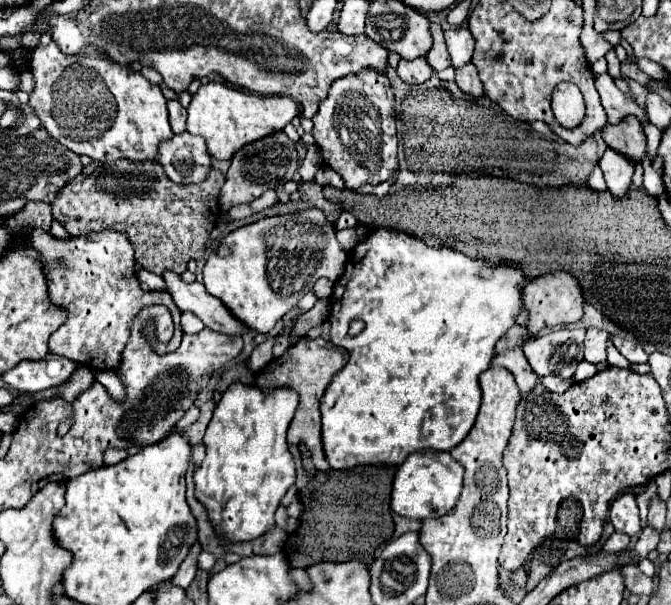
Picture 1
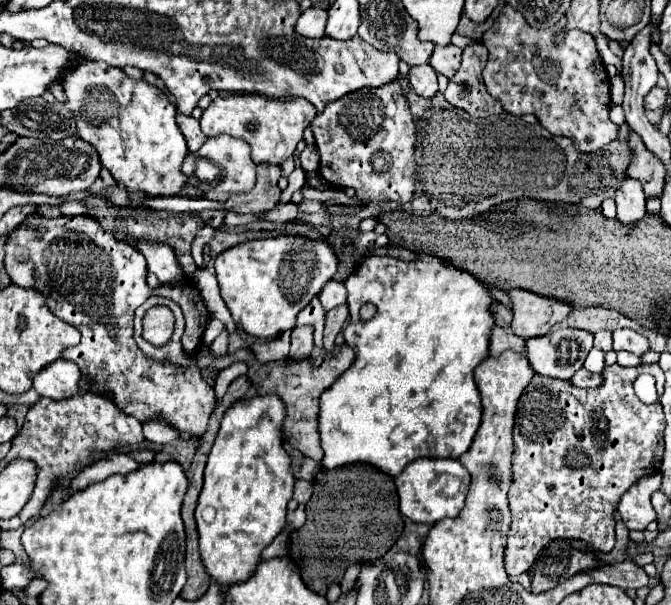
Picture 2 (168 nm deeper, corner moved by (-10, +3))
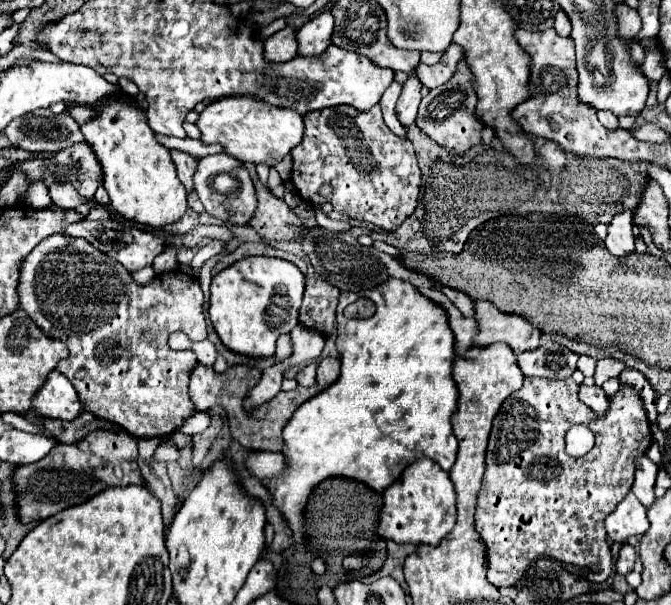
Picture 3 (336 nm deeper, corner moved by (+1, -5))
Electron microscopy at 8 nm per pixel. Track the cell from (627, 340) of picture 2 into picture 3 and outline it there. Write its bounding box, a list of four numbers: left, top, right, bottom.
[595,358,625,386]

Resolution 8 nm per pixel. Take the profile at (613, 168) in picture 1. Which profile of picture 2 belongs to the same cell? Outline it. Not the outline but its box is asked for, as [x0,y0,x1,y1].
[616,176,646,224]

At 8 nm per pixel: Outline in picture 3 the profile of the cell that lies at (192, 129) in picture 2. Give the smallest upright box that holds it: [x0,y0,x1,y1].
[171,152,197,196]

